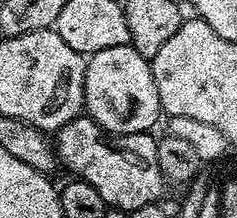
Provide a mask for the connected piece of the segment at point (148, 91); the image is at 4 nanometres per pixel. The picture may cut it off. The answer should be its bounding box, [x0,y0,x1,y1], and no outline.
[83,45,161,134]

